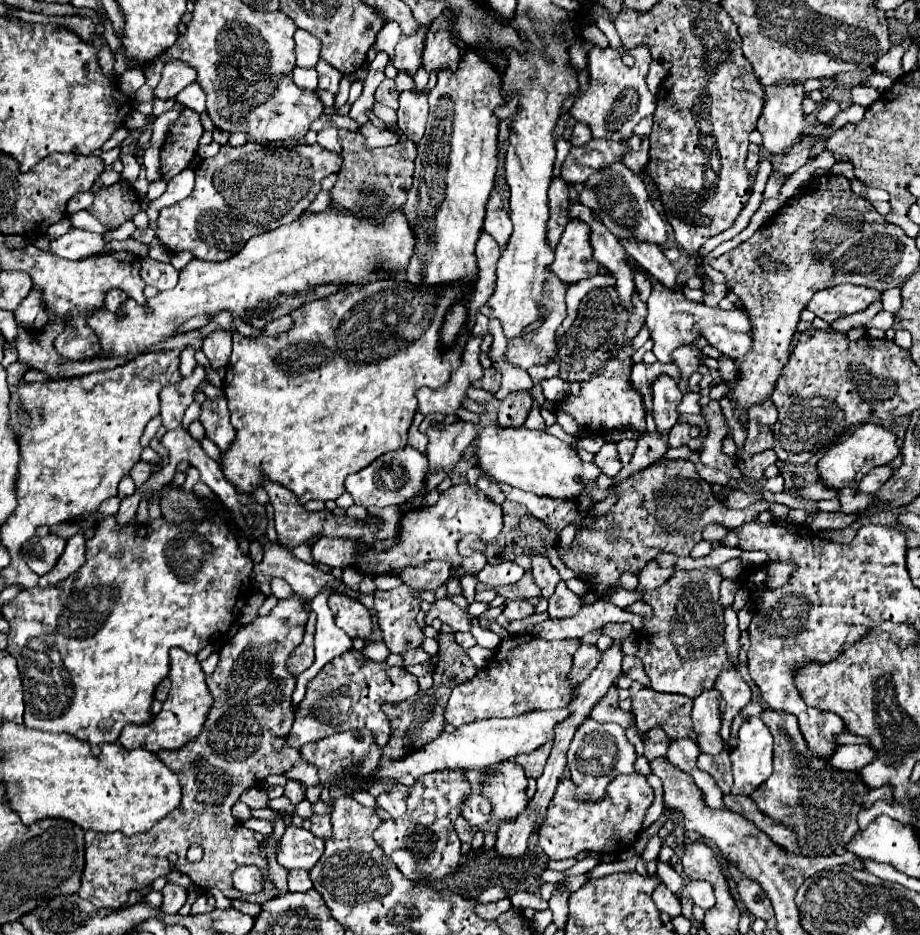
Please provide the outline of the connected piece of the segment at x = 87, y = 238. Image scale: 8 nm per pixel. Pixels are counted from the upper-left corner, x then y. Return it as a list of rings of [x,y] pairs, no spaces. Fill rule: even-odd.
[[[72,228],[68,234],[50,242],[50,252],[68,260],[78,260],[78,258],[100,254],[102,248],[104,248],[102,234],[92,234],[92,232],[78,230],[78,228]]]

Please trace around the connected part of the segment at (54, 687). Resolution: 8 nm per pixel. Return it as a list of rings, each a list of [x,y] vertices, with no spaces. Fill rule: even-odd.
[[[210,514],[210,518],[202,518],[202,522],[198,522],[194,526],[194,530],[192,530],[192,524],[188,524],[188,522],[186,524],[168,524],[164,518],[148,520],[146,524],[140,524],[140,522],[136,522],[136,518],[132,518],[124,526],[120,526],[116,522],[116,516],[106,516],[106,518],[98,520],[94,536],[90,540],[86,540],[86,562],[84,562],[82,570],[78,570],[78,574],[70,574],[70,578],[66,578],[66,582],[58,582],[58,586],[48,586],[48,588],[36,586],[30,590],[22,590],[12,602],[8,602],[2,608],[2,616],[10,624],[6,650],[16,658],[18,670],[20,670],[20,676],[24,682],[24,704],[26,704],[24,724],[28,728],[36,728],[36,730],[68,732],[80,740],[88,740],[92,746],[98,746],[102,742],[116,742],[120,730],[126,724],[148,722],[152,718],[150,704],[154,700],[154,688],[158,686],[158,682],[162,678],[168,676],[168,650],[178,646],[190,654],[196,654],[206,644],[212,644],[216,638],[228,634],[228,630],[236,624],[238,614],[240,614],[242,606],[246,604],[248,594],[252,590],[252,582],[250,582],[252,568],[254,568],[254,562],[240,552],[236,538],[228,532],[226,522],[218,514]],[[52,646],[56,646],[58,654],[50,654]]]

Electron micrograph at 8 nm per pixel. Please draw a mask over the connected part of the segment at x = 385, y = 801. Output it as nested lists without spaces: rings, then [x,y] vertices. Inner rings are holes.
[[[398,785],[390,792],[384,792],[380,794],[376,800],[378,800],[378,806],[382,806],[386,810],[391,818],[398,818],[406,811],[406,798],[408,796],[408,787],[404,785]]]

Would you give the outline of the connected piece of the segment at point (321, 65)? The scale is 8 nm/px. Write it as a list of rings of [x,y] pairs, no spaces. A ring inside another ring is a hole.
[[[322,60],[316,64],[316,72],[318,72],[318,80],[320,80],[318,88],[330,90],[336,96],[342,74],[338,74],[338,70],[334,70],[334,66],[326,66],[326,62],[322,62]]]

